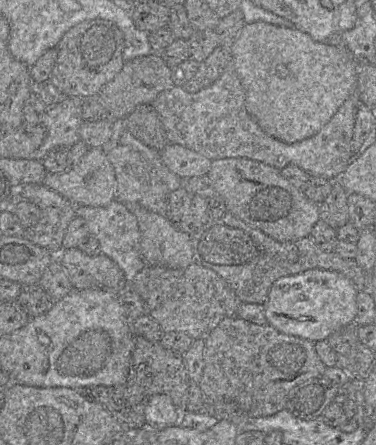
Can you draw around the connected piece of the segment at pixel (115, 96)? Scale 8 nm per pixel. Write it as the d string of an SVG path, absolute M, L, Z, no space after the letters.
M160 54L141 56L124 62L121 71L99 91L109 118L124 119L139 105L151 105L163 91L174 87L171 68L167 66Z

